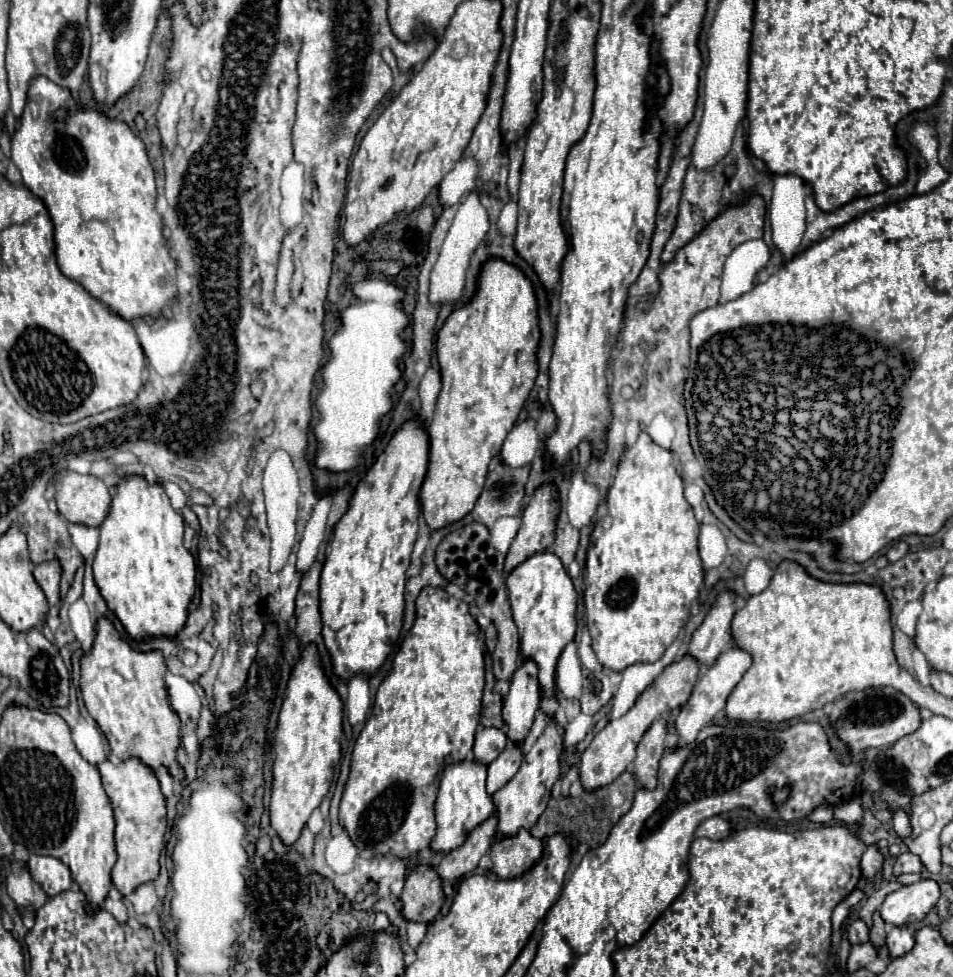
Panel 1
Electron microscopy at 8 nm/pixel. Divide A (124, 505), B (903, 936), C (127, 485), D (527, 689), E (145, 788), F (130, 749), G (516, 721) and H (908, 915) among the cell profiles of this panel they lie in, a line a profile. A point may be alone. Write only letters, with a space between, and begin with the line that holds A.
A C
B
D G
E
F
H

